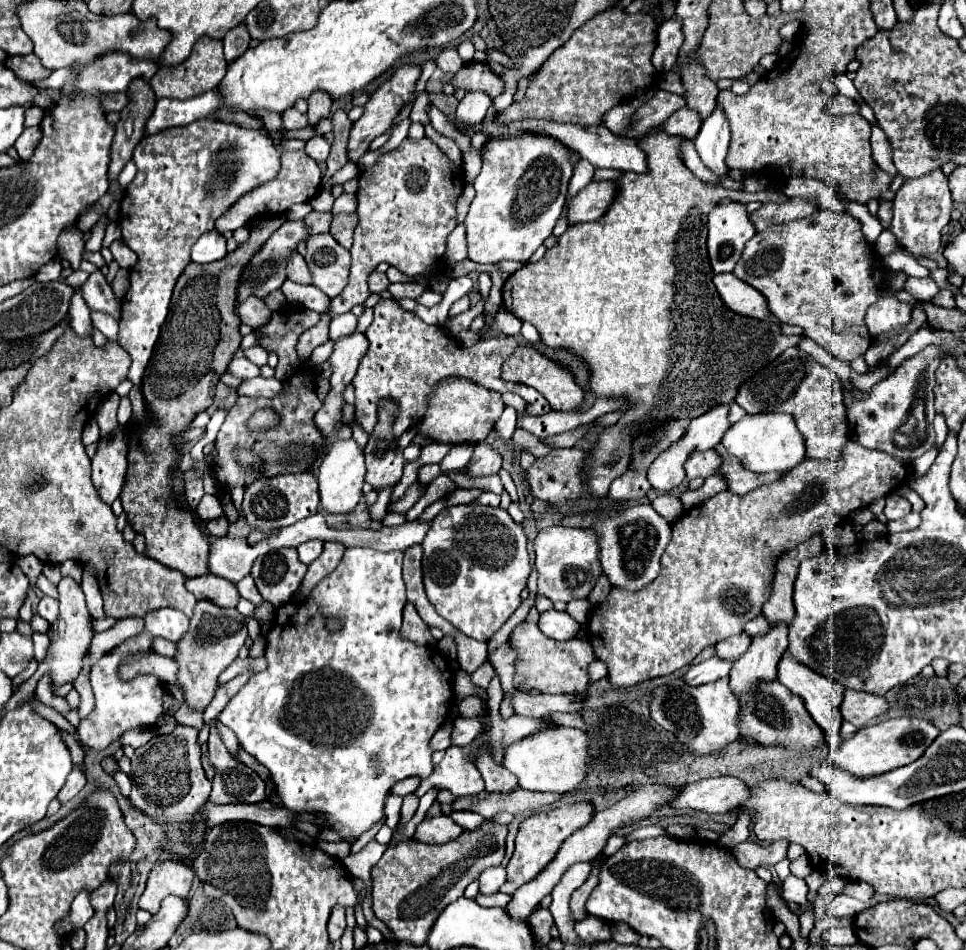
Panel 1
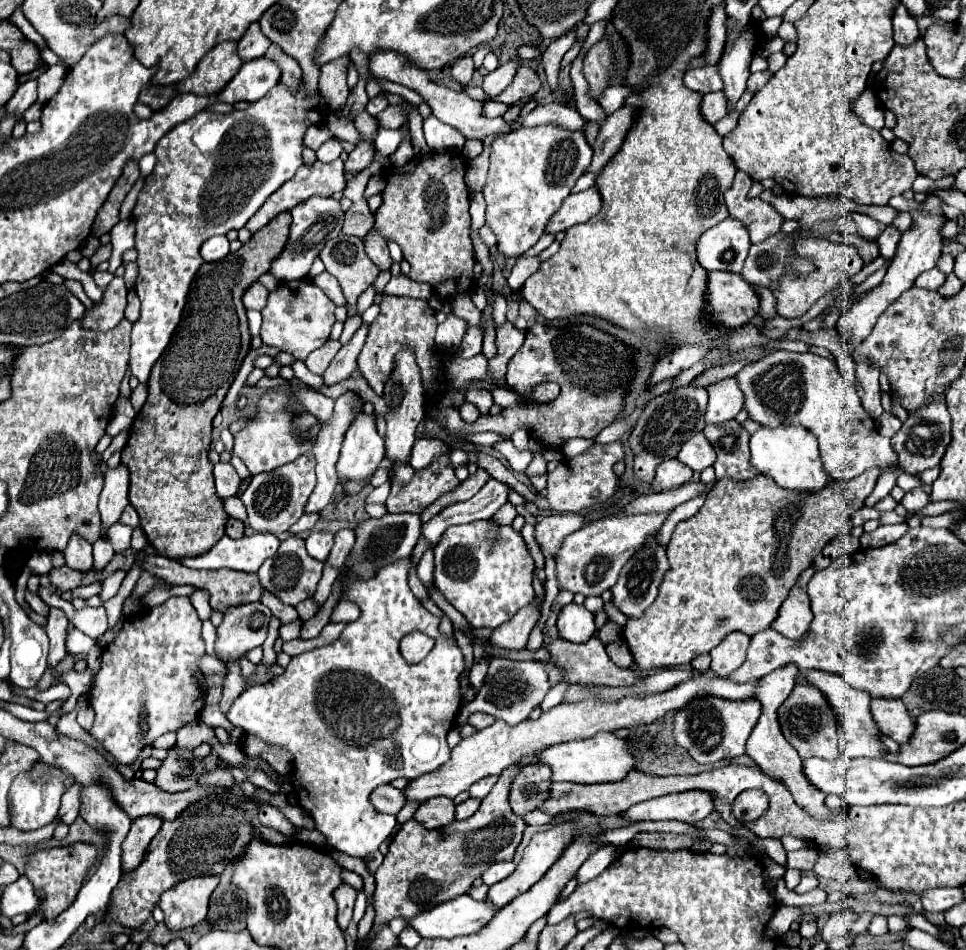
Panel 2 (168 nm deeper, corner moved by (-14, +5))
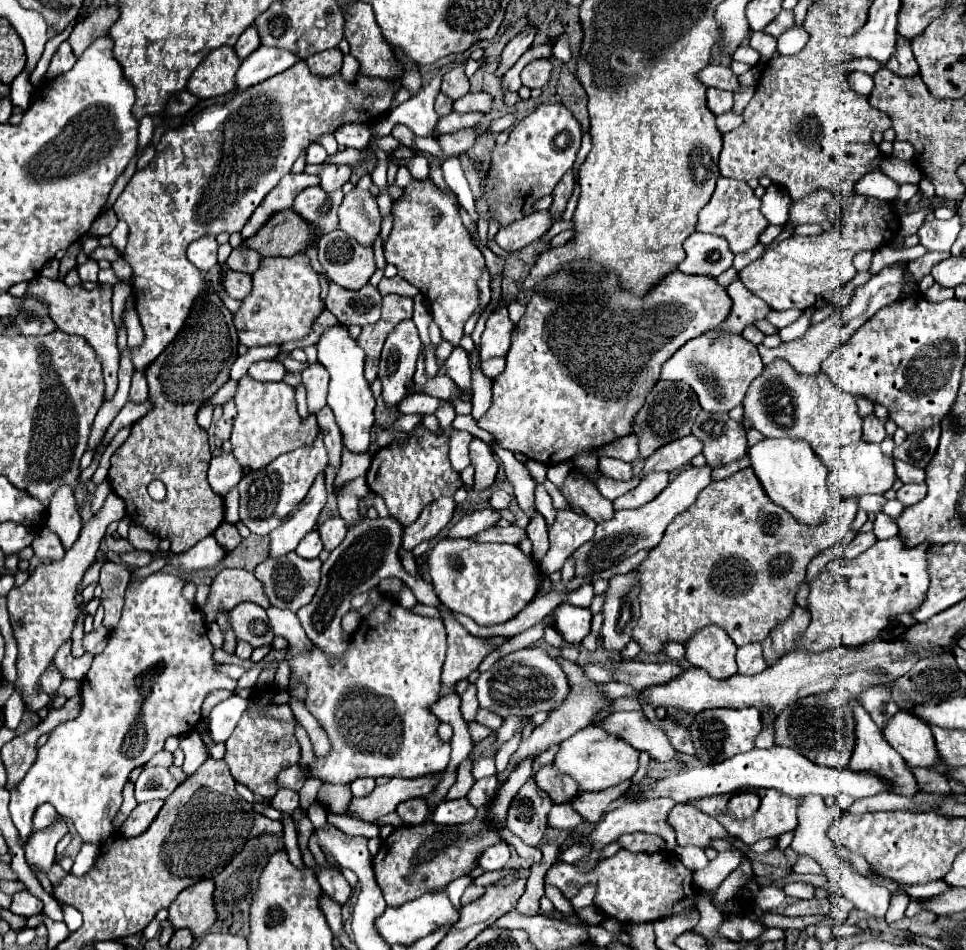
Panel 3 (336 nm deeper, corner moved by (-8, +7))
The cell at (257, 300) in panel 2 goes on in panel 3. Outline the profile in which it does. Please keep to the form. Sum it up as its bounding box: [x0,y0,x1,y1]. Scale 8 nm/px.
[222,270,252,300]

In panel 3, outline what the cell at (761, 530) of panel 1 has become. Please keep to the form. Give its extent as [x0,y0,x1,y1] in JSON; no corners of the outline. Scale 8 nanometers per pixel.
[632,468,858,656]

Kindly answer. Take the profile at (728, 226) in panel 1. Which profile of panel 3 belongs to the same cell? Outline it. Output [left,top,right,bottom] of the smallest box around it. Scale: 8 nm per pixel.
[678,232,734,276]

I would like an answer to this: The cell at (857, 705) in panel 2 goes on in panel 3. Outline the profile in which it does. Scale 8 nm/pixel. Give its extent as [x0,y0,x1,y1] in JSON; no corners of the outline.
[850,700,914,796]

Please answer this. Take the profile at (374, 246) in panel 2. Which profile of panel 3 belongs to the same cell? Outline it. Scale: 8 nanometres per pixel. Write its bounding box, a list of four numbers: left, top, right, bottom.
[338,188,382,246]

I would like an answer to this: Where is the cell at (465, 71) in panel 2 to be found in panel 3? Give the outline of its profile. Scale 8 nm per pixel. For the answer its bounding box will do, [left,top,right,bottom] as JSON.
[442,64,470,100]

